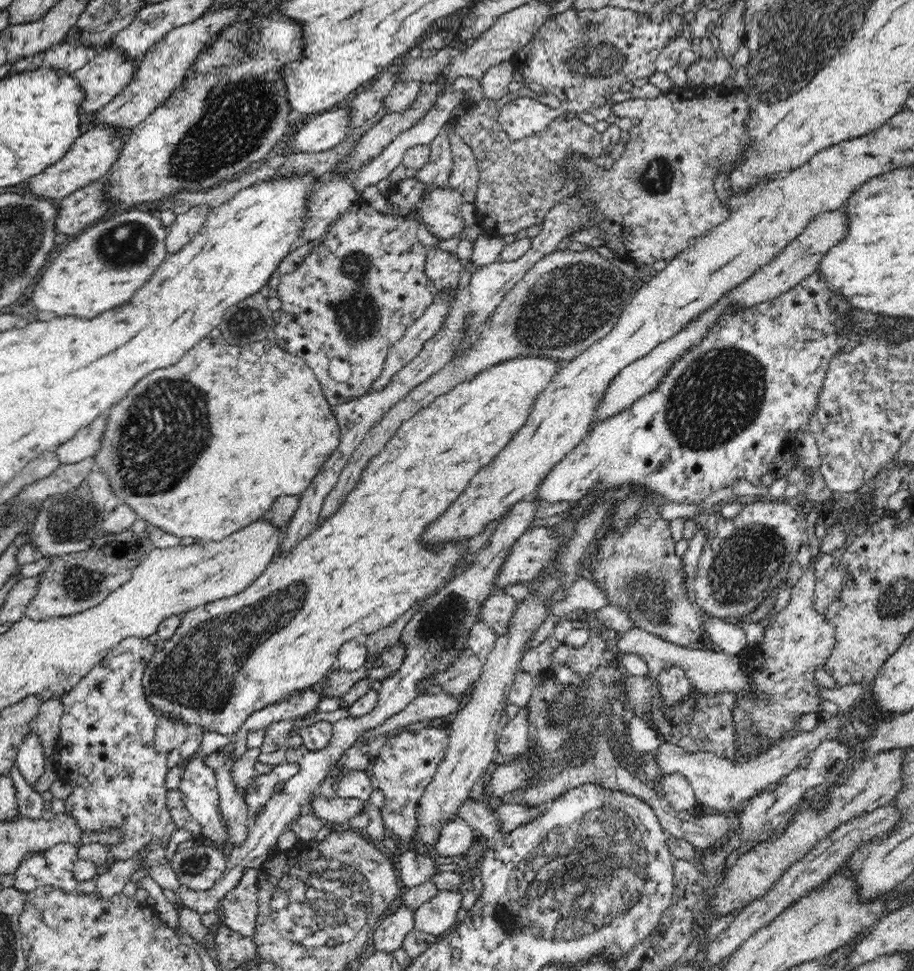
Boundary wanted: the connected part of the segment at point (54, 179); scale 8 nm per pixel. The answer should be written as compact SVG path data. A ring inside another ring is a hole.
M108 126L91 128L86 134L82 134L73 142L62 159L57 160L52 166L46 168L44 172L37 174L37 176L32 176L27 181L30 189L29 195L59 202L65 196L74 194L76 190L104 179L108 170L112 168L112 165L120 155L123 142L121 138L117 138L117 132L113 128Z

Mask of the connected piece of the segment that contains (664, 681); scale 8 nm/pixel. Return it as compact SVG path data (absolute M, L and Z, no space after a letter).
M675 668L664 670L660 674L657 687L662 703L670 709L683 703L694 692L686 674L678 672Z

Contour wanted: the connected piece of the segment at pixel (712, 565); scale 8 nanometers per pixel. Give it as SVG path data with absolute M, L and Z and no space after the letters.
M762 499L739 510L731 519L717 518L718 534L703 545L698 561L697 575L693 578L695 608L704 609L710 617L732 622L734 618L747 616L760 605L788 576L788 569L806 542L806 513L801 505L785 499Z

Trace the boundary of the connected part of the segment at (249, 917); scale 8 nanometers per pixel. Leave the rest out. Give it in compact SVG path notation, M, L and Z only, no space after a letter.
M246 869L244 878L220 903L222 924L231 927L243 937L255 935L255 924L259 913L257 905L257 882L259 871Z

